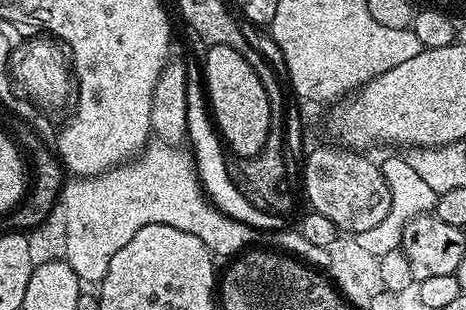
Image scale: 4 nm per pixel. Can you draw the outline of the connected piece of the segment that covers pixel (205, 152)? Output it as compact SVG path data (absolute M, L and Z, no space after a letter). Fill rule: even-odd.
M189 61L186 65L186 122L186 142L187 145L190 144L190 156L193 160L193 165L196 167L204 193L211 202L220 211L230 216L231 219L238 220L239 223L244 223L258 232L263 232L263 230L275 232L283 229L286 224L283 220L285 218L283 215L260 207L245 194L245 191L238 184L238 187L234 184L228 172L227 153L223 141L215 127L207 105L204 75L199 61Z

